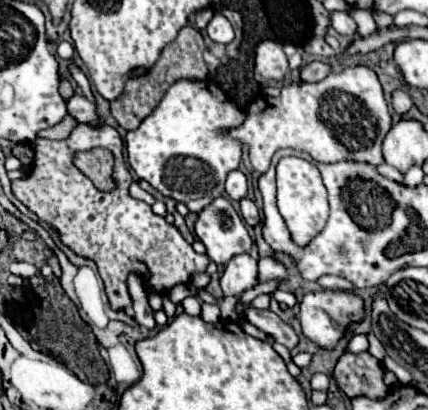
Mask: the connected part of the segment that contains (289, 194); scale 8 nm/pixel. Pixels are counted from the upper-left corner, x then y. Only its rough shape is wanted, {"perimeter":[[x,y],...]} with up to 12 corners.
{"perimeter":[[312,162],[276,166],[278,210],[296,246],[322,232],[328,200]]}

